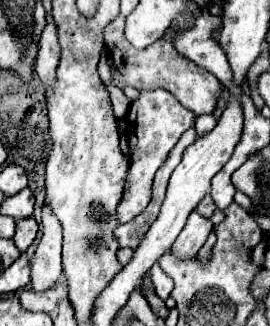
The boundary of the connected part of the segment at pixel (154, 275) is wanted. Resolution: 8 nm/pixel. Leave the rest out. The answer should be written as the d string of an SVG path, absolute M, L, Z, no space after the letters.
M152 265L150 269L150 279L152 279L152 285L154 285L154 291L160 299L166 299L170 295L170 277L160 269L160 265Z

